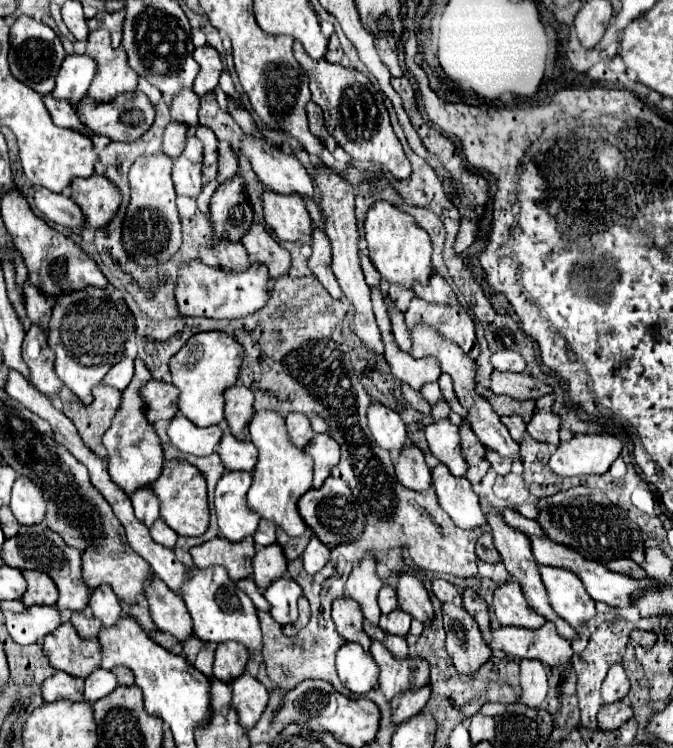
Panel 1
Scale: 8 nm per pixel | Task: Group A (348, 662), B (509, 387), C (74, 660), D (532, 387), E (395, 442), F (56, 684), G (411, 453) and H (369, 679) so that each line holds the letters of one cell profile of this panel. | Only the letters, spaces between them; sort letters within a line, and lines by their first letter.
A H
B D
C
E
F
G

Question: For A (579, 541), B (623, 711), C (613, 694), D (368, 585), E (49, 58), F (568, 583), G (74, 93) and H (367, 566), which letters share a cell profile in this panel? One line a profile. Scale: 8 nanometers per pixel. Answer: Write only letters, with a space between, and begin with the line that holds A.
A
B
C
D H
E
F
G

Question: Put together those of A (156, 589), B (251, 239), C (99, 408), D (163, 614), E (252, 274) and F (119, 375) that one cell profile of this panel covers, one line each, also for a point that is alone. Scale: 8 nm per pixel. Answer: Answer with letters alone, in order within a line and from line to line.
A D
B
C
E
F

